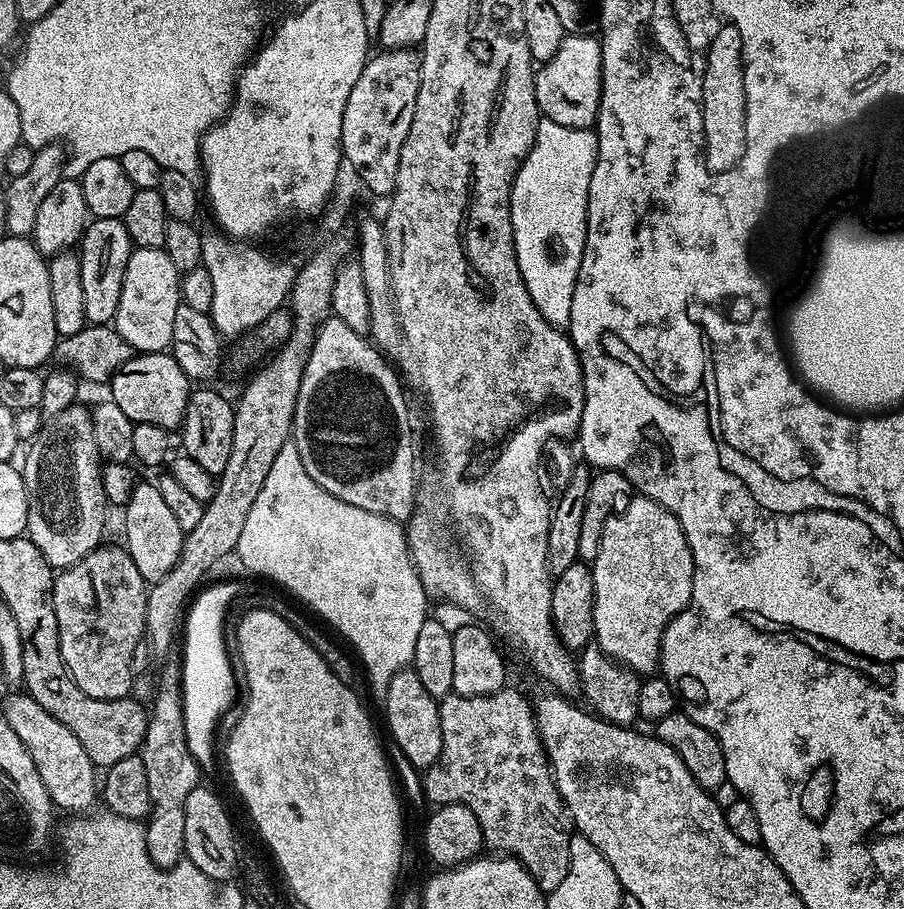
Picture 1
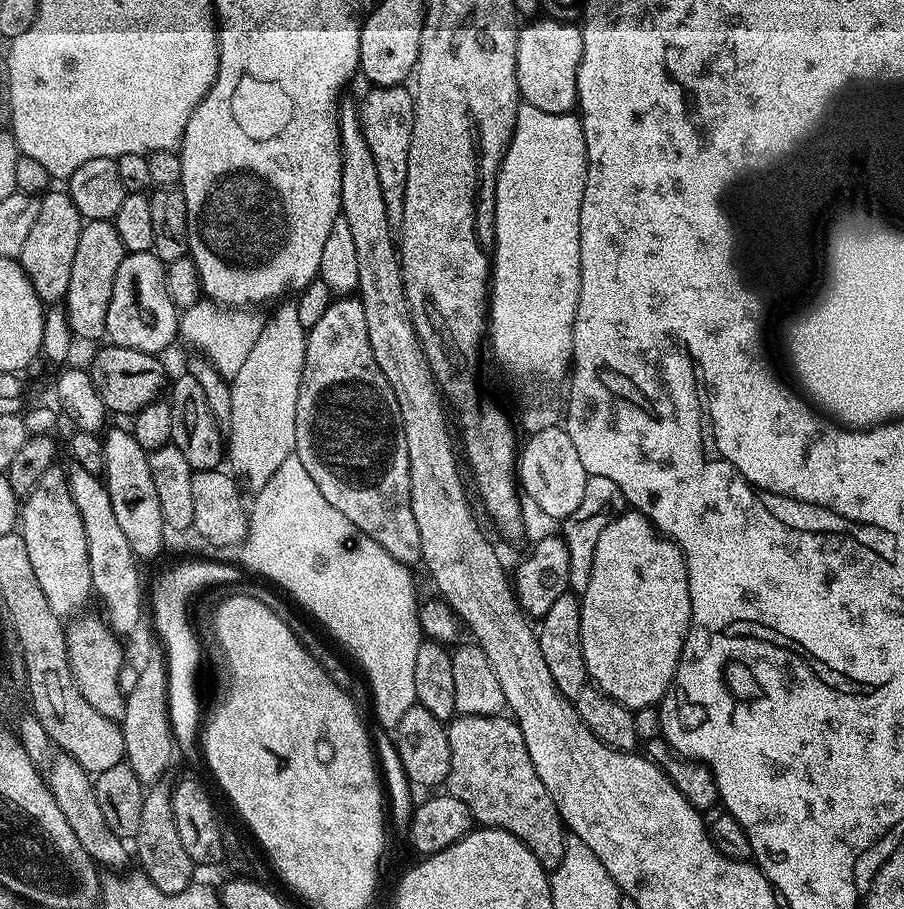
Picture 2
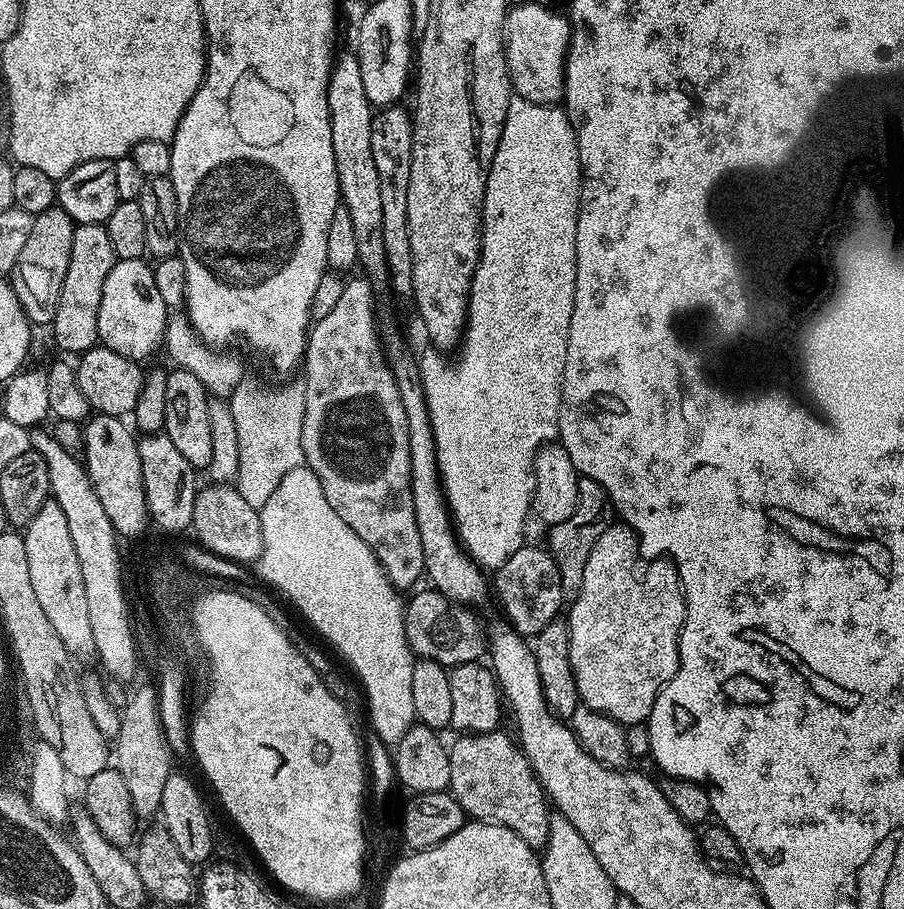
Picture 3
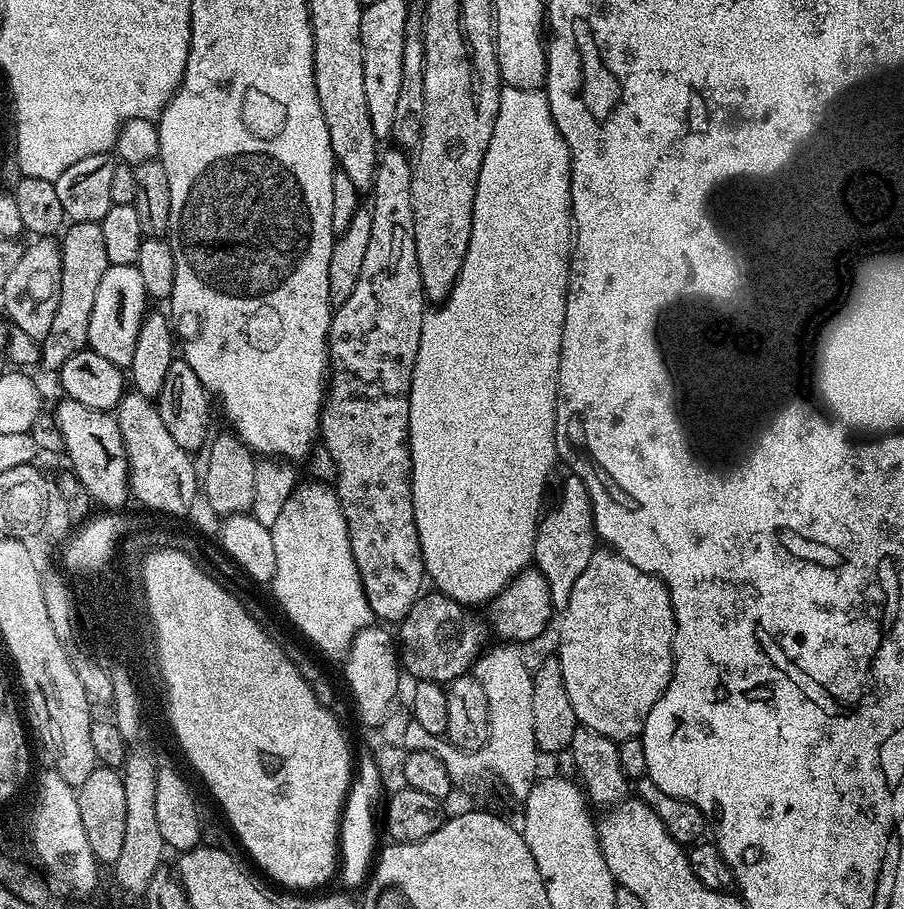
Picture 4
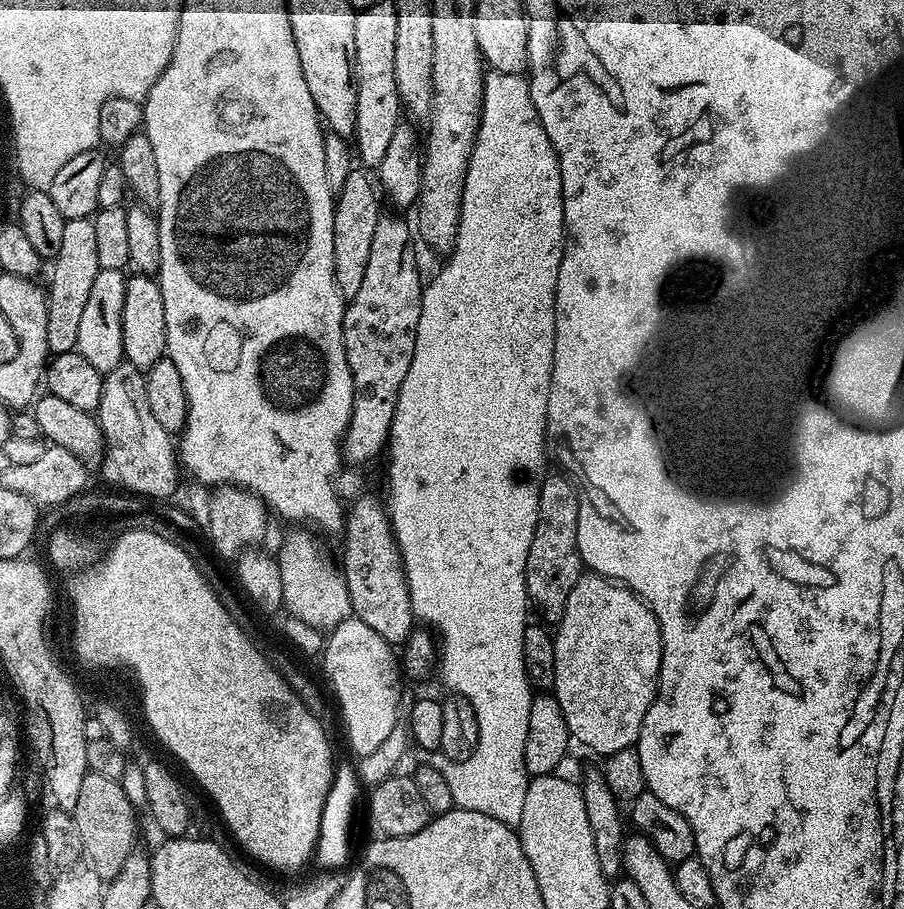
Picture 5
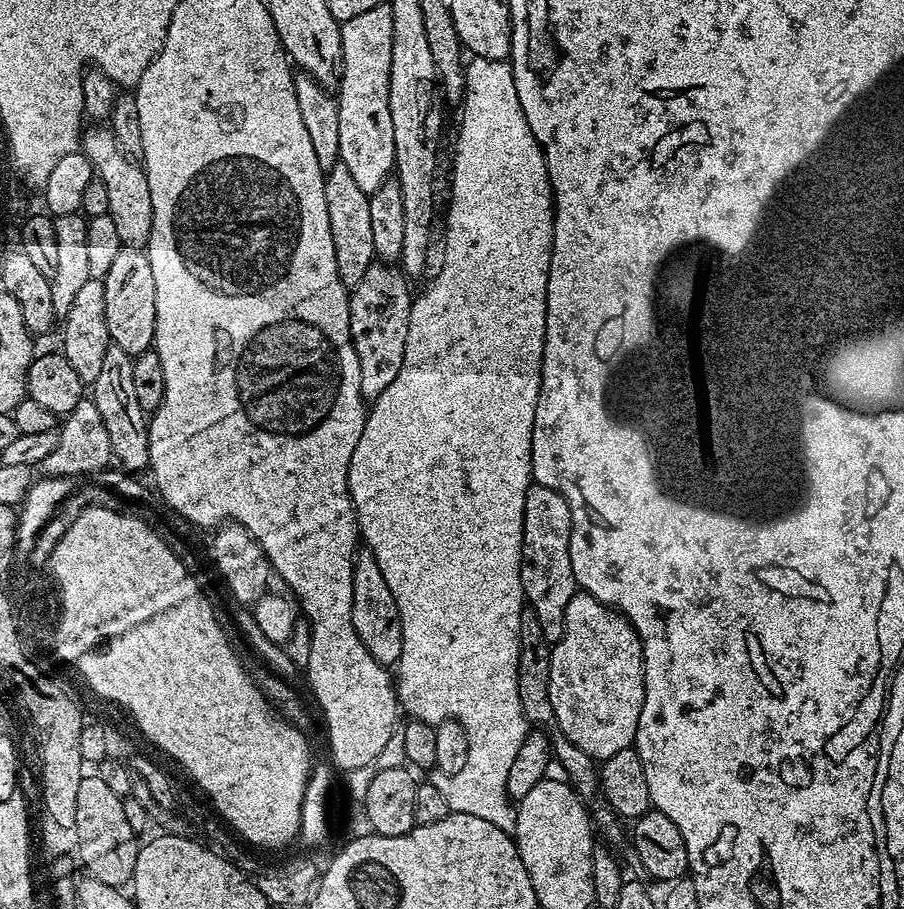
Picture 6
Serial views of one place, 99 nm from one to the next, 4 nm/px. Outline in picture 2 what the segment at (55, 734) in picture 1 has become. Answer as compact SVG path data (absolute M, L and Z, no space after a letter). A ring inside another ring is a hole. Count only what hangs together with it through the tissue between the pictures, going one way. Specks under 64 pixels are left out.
M65 754L53 755L47 768L48 789L54 794L54 802L58 802L58 810L62 810L66 822L70 822L70 830L74 830L78 842L82 842L82 850L86 850L86 854L99 865L125 865L127 863L125 841L113 834L110 826L106 826L106 817L102 815L102 809L98 807L96 786L90 773L80 766L72 756Z

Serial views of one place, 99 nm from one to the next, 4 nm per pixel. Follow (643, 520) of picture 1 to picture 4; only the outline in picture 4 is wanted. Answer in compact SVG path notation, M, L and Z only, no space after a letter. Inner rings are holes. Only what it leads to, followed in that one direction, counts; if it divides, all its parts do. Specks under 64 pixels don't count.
M597 550L593 552L590 562L586 562L586 570L582 570L578 582L574 582L574 590L570 590L570 602L566 602L562 616L564 616L564 621L560 624L558 659L562 670L562 682L566 682L566 694L570 698L570 706L574 706L577 725L594 730L617 742L639 737L643 733L644 723L654 706L654 702L658 702L658 698L662 698L662 694L672 677L672 639L676 633L676 619L667 586L658 577L630 566L630 562L626 562L626 558L622 558L617 552Z

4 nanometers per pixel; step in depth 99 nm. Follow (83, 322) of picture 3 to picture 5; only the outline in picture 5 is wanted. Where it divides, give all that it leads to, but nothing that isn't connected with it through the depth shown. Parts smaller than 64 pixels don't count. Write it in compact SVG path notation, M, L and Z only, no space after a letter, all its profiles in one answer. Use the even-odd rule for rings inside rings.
M91 219L65 220L62 243L55 260L51 261L52 273L48 276L48 313L46 314L46 346L49 353L71 352L78 342L78 325L82 318L94 278L100 273L98 249Z

